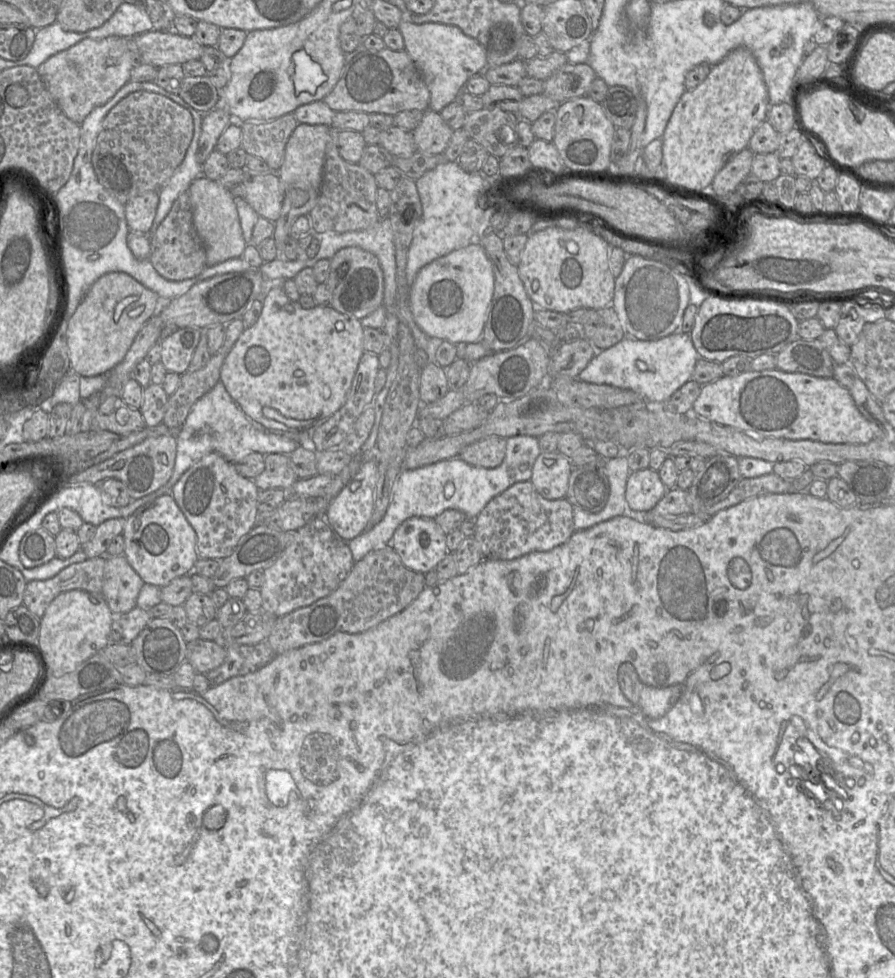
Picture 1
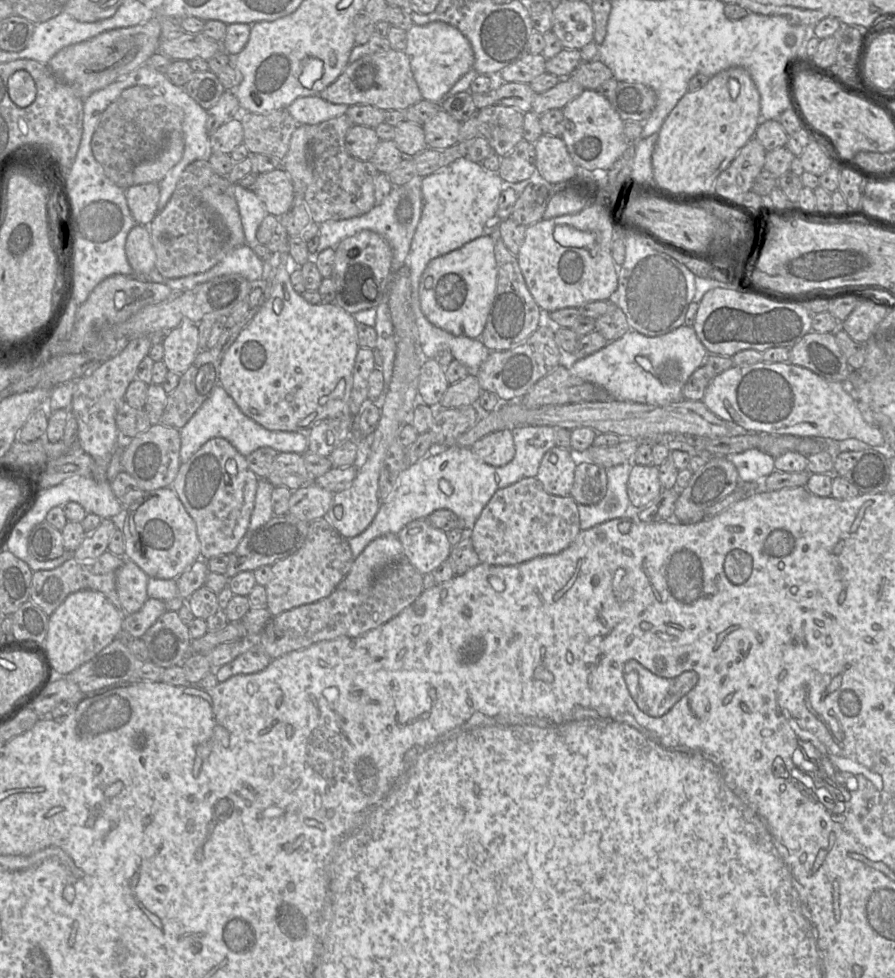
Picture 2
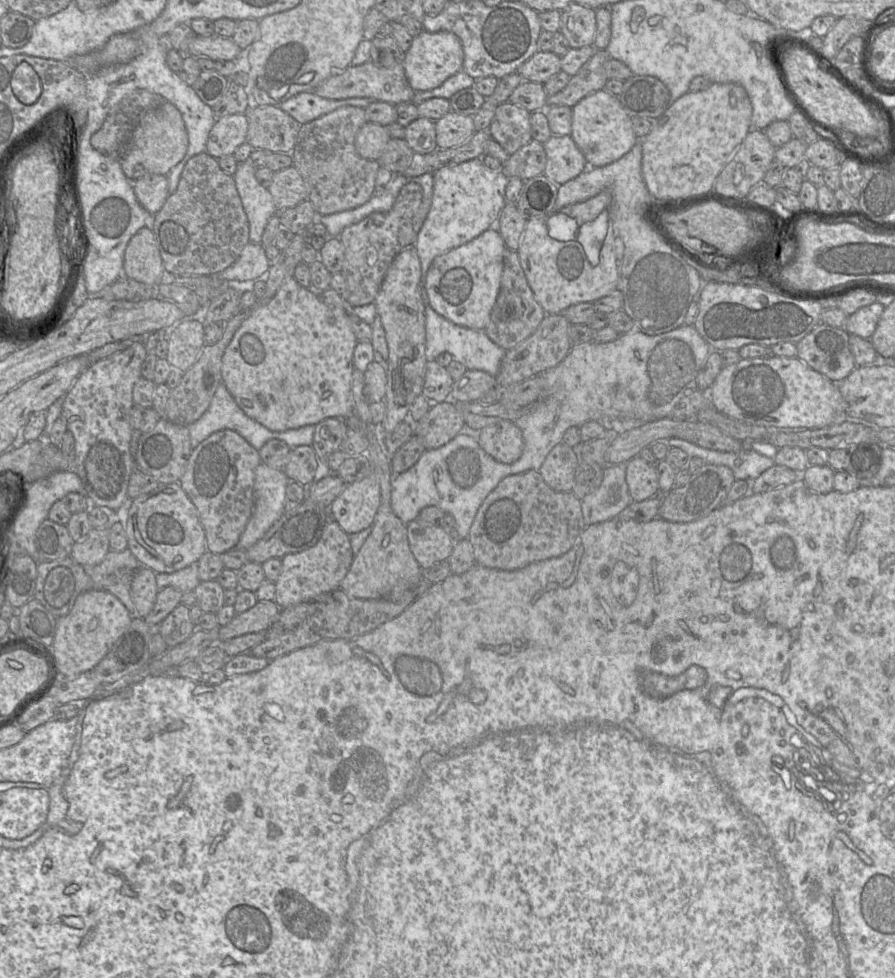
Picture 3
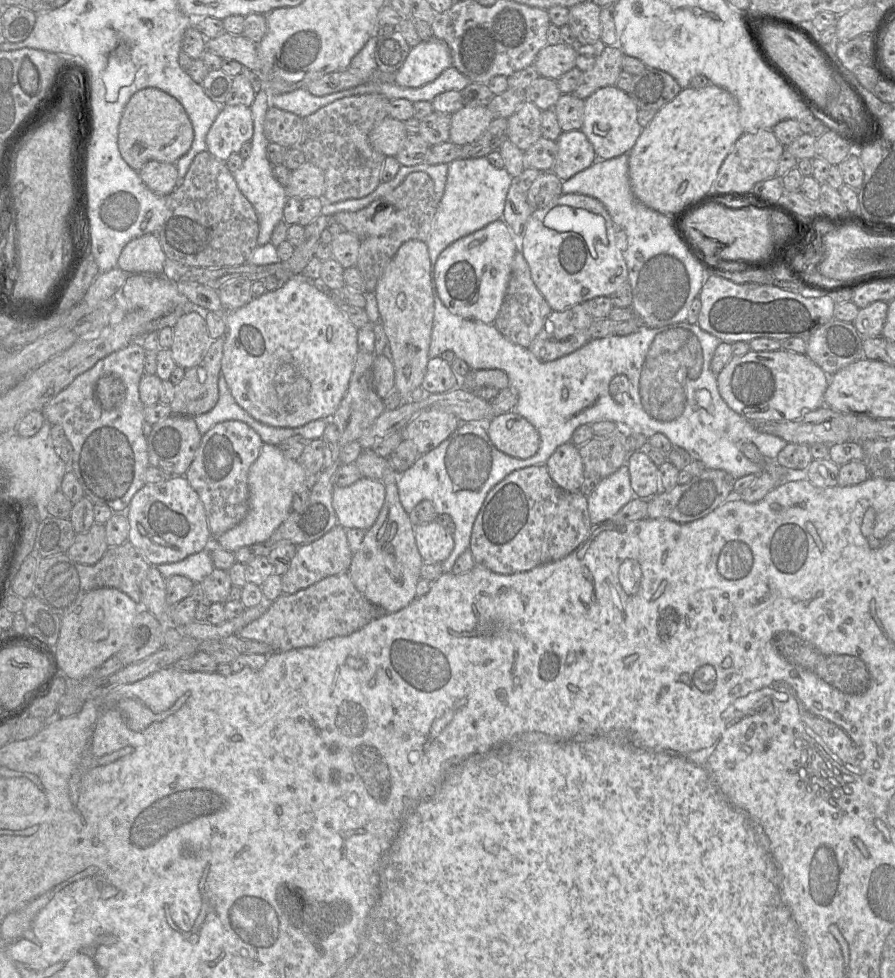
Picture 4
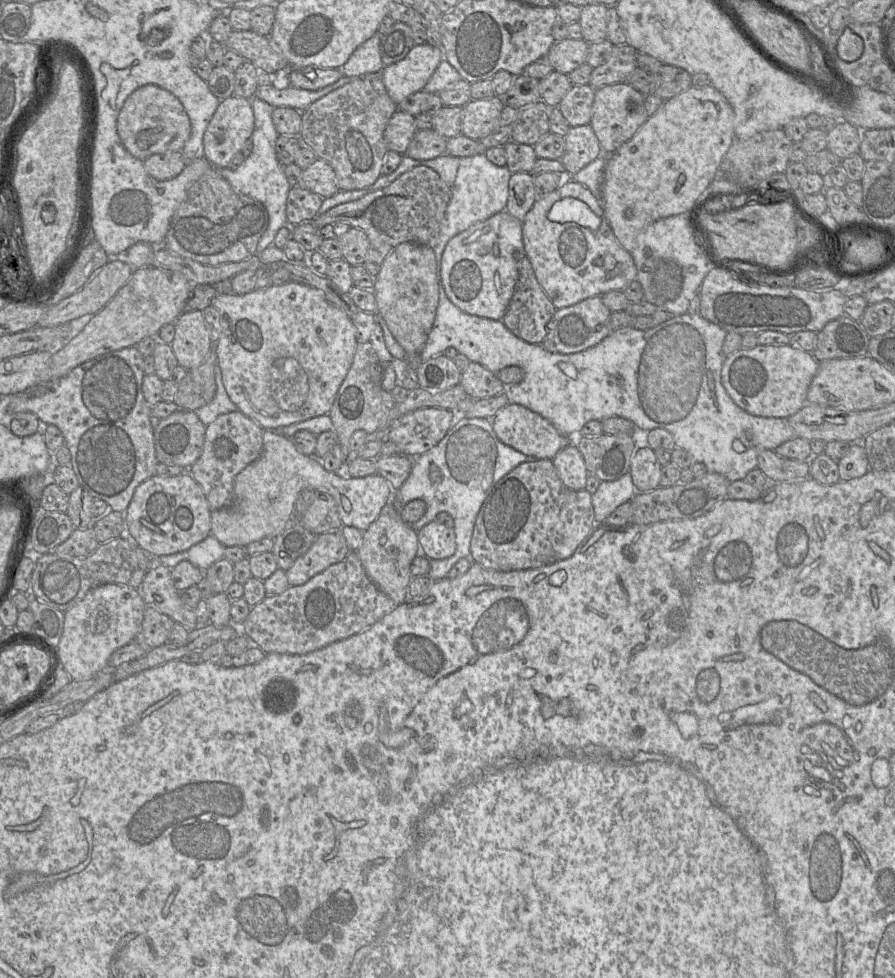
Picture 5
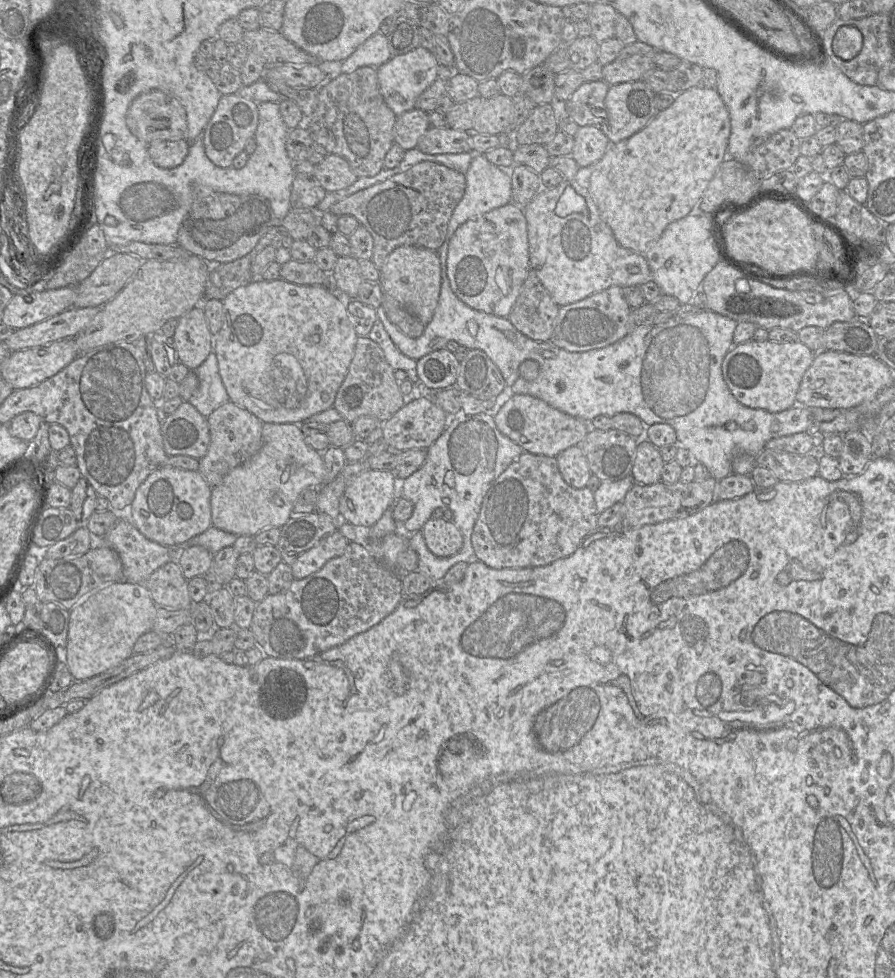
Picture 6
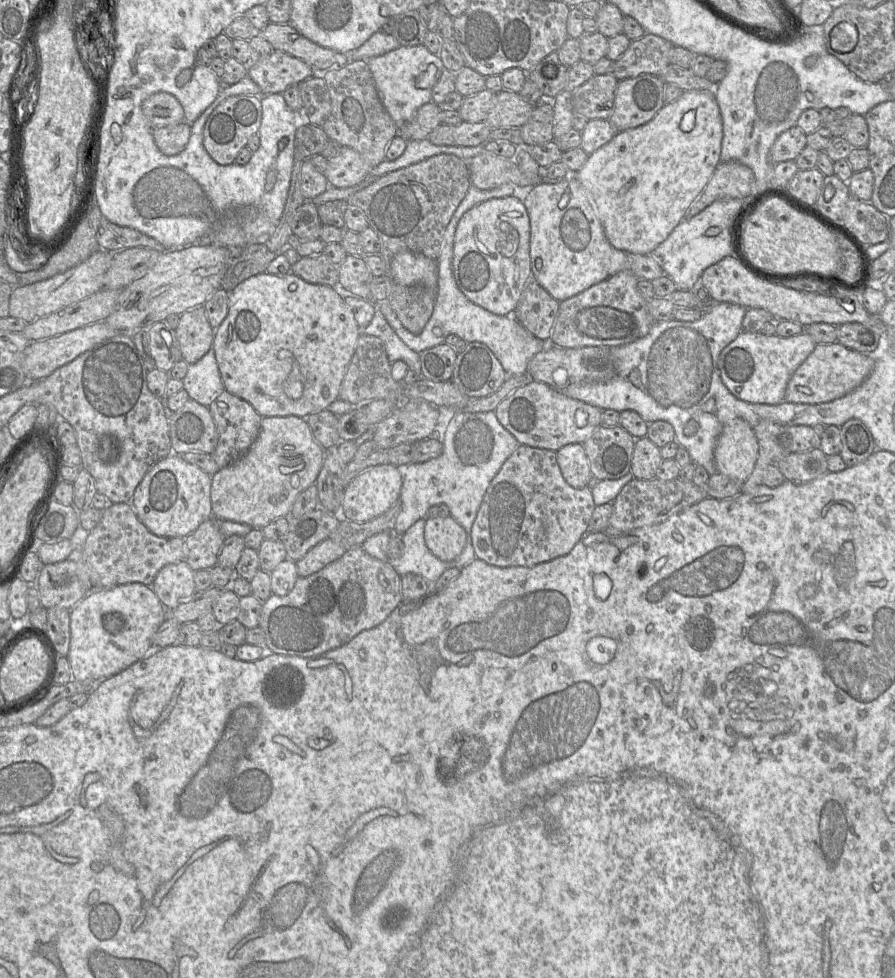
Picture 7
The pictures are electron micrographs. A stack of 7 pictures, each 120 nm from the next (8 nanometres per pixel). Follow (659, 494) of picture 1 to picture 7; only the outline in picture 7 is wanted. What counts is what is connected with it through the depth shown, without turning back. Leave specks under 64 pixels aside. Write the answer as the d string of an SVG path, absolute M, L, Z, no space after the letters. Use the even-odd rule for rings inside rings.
M647 436L636 439L631 464L631 472L635 478L655 478L662 461L660 448Z

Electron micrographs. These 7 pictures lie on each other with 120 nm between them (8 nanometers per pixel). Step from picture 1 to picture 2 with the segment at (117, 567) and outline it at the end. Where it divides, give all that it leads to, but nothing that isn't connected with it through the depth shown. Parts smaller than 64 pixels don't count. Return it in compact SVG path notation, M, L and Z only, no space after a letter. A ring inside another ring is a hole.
M125 559L116 575L116 589L124 614L139 611L148 599L149 576L132 560Z

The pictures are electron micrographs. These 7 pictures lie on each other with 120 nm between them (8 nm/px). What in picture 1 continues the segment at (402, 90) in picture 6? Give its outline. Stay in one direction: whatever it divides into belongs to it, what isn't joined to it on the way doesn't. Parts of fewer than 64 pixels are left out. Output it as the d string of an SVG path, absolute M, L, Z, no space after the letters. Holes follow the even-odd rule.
M402 19L397 29L403 36L404 49L423 75L430 91L429 109L434 112L441 112L456 100L464 84L487 68L485 48L455 25L432 22L415 24Z

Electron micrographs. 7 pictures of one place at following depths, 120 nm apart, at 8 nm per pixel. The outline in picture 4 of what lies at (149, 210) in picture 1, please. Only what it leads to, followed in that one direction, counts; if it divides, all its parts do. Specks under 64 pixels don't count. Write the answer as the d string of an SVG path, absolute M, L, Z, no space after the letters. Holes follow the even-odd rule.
M149 161L140 169L139 175L145 185L159 196L168 196L180 185L174 163Z

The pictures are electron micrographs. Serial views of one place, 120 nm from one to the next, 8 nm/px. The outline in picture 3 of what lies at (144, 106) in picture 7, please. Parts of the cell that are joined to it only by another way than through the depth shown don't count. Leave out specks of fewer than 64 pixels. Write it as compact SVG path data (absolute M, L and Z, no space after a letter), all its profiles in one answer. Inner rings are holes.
M169 101L142 115L120 156L122 170L130 181L144 175L168 175L188 150L188 134L180 111Z

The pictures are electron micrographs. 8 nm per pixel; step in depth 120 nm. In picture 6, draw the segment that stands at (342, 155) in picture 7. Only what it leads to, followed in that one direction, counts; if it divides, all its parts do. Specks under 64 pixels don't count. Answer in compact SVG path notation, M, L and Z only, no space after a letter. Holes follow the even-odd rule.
M329 154L322 162L315 165L312 177L326 192L347 188L358 179L349 163L343 157L335 154Z

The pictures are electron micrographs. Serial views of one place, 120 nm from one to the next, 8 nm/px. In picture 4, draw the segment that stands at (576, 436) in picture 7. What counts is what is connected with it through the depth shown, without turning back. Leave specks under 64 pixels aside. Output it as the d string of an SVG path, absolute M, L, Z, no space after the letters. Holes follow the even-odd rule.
M516 411L495 416L486 425L490 440L501 452L520 459L530 458L537 453L540 446L539 433Z

